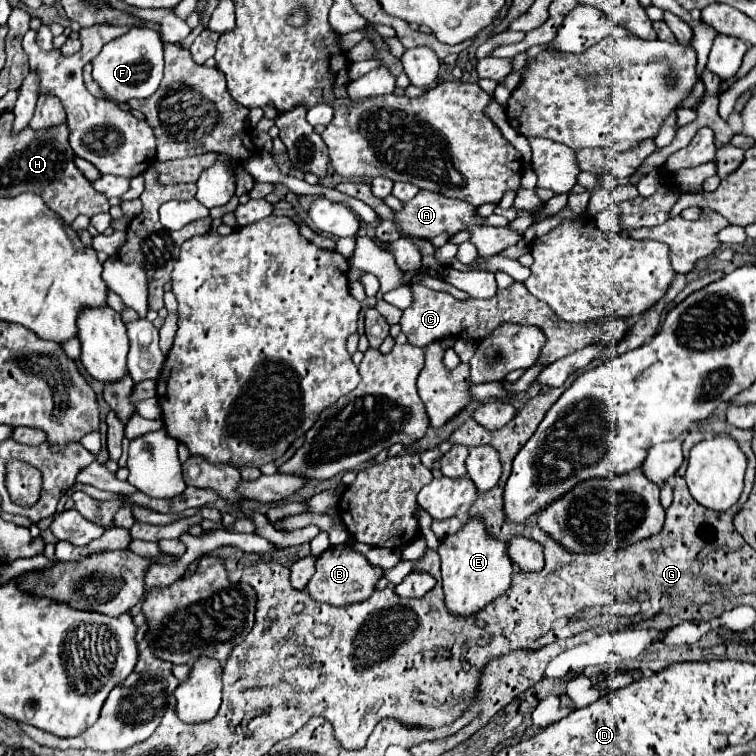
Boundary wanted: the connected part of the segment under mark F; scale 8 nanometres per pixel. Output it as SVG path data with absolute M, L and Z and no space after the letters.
M131 29L127 35L107 43L101 53L91 61L93 79L111 103L125 105L131 99L147 99L153 95L163 79L163 45L159 33L153 29Z

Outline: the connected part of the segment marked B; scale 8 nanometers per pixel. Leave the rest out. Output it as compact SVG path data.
M333 545L329 547L321 557L315 561L315 575L309 581L309 595L315 601L325 601L329 605L349 605L355 601L367 599L375 591L375 583L383 577L383 569L371 567L367 559L359 553L355 553L349 545Z

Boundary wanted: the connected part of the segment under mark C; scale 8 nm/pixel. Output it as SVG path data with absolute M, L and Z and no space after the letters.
M515 283L507 289L499 289L495 297L491 299L469 299L469 301L459 301L451 297L449 293L437 293L431 291L423 285L413 285L413 295L415 303L413 307L403 311L403 317L399 321L401 331L407 335L411 345L425 347L433 341L441 341L447 337L461 337L461 339L473 339L473 341L483 341L493 333L503 323L517 323L517 325L535 325L539 327L547 341L541 349L539 361L535 365L549 365L555 363L557 359L571 355L577 349L583 349L585 345L617 345L625 333L629 331L629 325L625 319L599 319L599 321L589 321L589 323L565 323L561 321L545 301L537 301L523 283Z

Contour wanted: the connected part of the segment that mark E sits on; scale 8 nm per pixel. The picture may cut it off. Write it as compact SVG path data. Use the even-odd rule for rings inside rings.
M469 519L459 533L445 537L437 551L441 557L445 605L455 617L473 617L509 589L513 563L507 555L507 545L501 545L497 539L493 541L479 519Z

